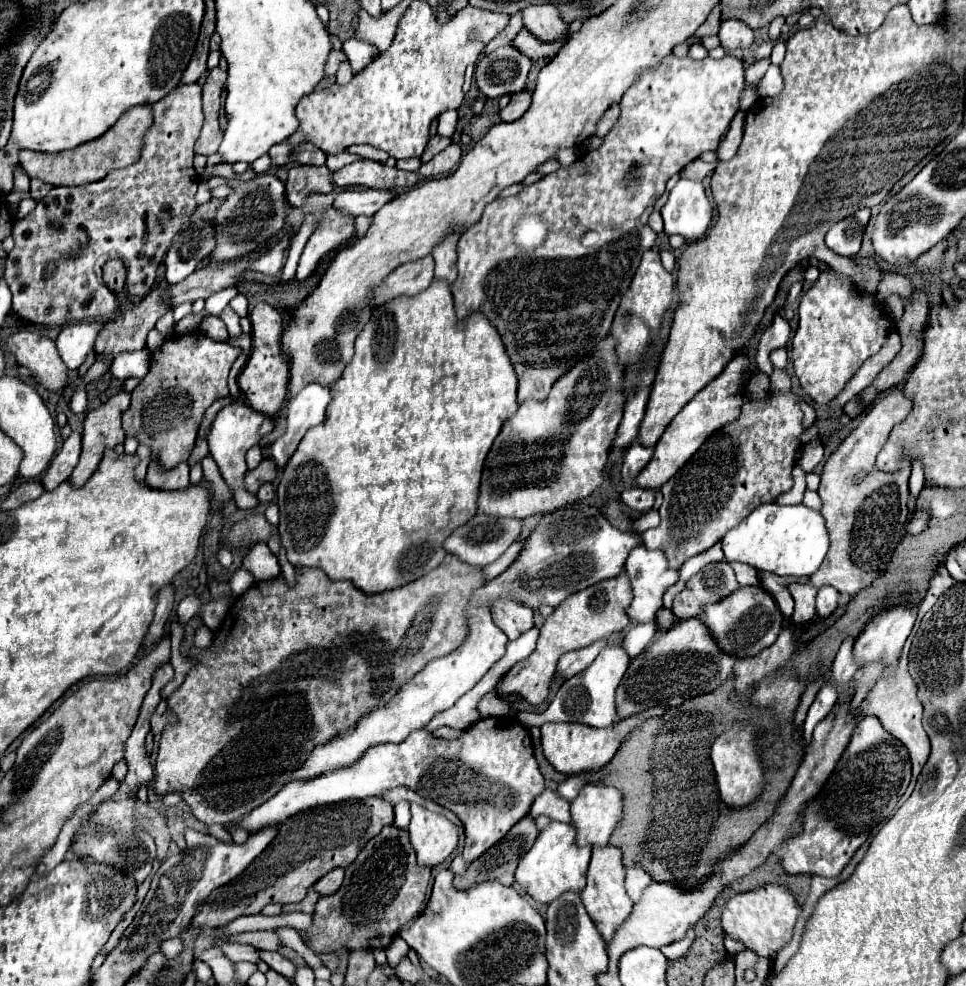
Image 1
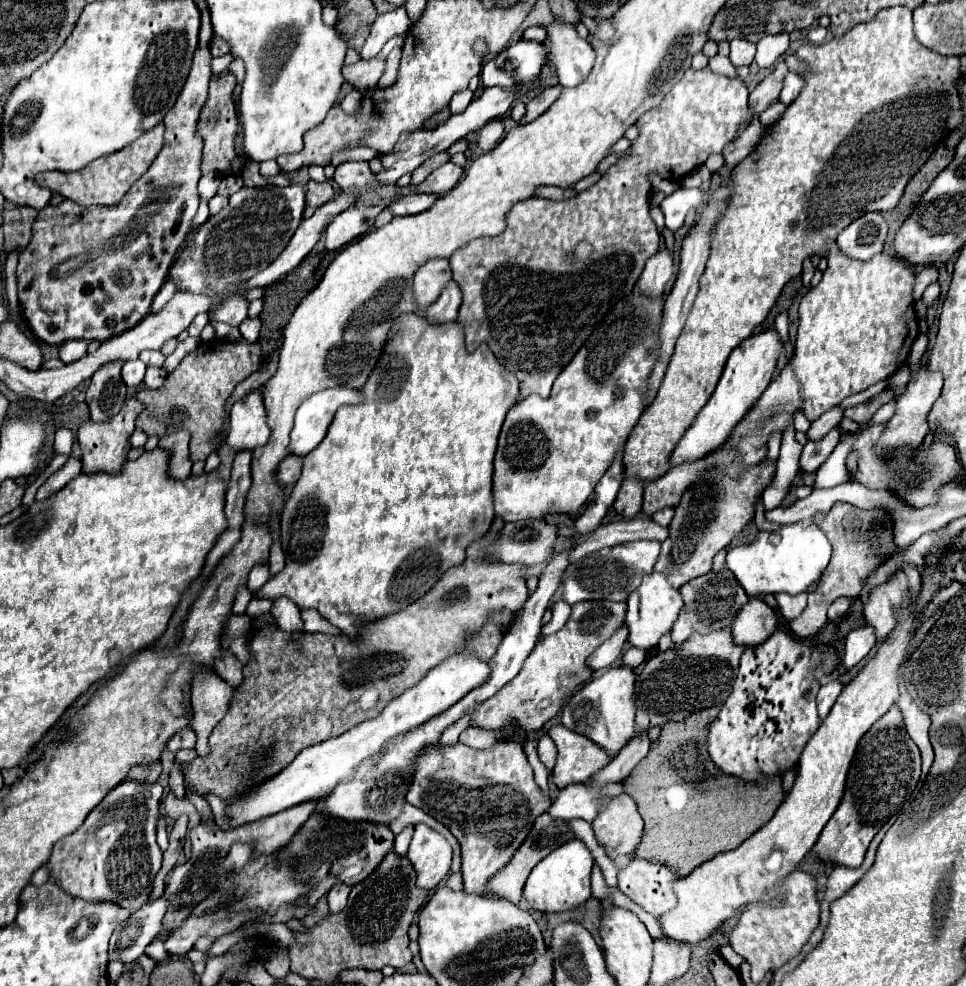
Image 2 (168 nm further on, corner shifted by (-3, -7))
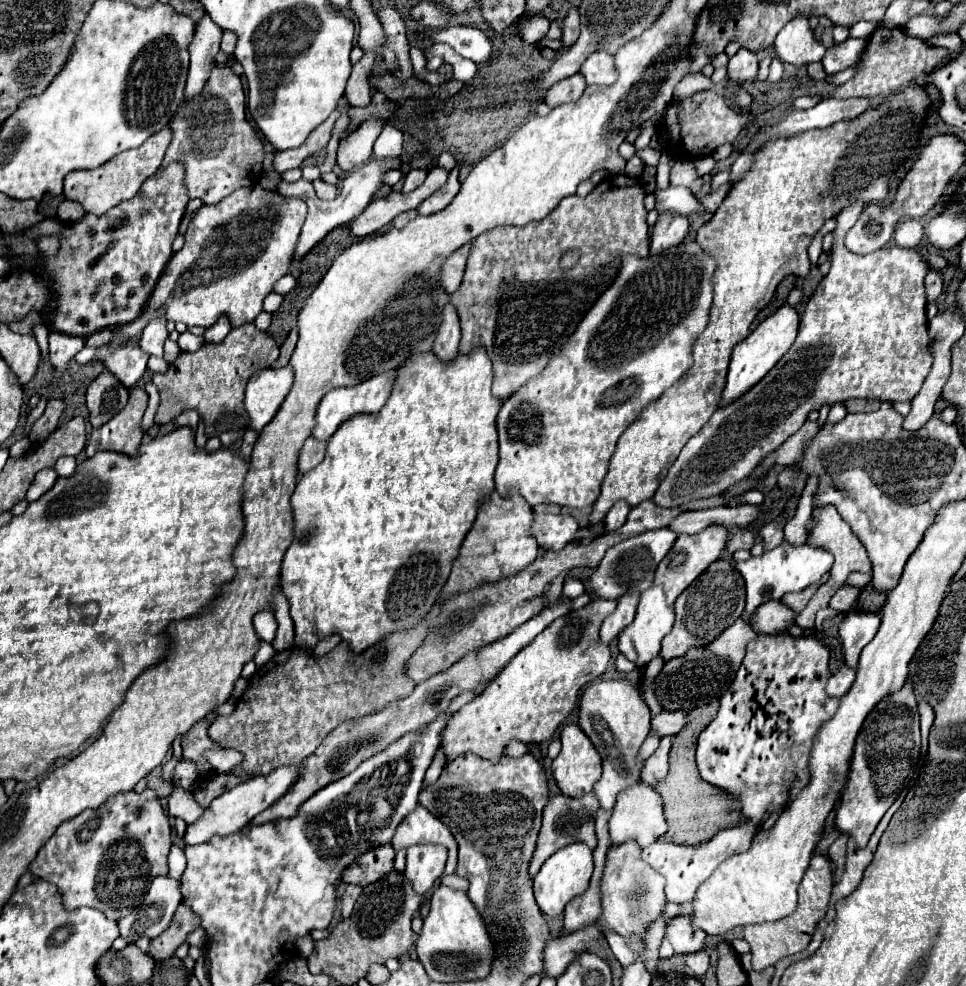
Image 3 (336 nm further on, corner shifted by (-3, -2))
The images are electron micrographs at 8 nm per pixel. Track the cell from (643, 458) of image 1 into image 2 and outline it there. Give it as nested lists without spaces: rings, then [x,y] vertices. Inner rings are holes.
[[[626,479],[614,501],[616,513],[622,517],[628,517],[628,519],[638,515],[642,509],[642,489],[644,489],[644,485],[638,479]]]

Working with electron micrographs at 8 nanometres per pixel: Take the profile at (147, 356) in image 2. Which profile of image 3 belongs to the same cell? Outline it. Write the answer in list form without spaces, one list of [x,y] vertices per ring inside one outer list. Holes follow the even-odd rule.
[[[160,308],[160,312],[156,314],[154,320],[150,320],[142,332],[142,338],[140,338],[140,348],[152,356],[158,356],[162,358],[162,346],[164,346],[164,340],[168,338],[168,332],[166,332],[166,320],[164,320],[164,308]]]

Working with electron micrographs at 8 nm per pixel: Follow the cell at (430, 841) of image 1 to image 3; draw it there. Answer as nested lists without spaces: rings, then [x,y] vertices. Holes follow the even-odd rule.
[[[416,844],[408,848],[404,874],[408,874],[416,894],[424,896],[444,874],[446,856],[448,850],[442,844]]]

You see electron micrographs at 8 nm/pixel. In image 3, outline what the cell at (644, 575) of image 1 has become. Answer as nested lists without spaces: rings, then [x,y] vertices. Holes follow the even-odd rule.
[[[650,586],[648,590],[640,592],[640,602],[638,602],[638,610],[636,610],[636,618],[634,622],[624,628],[618,636],[618,648],[624,656],[628,656],[628,660],[636,662],[636,666],[646,666],[658,652],[660,652],[660,642],[662,638],[672,630],[674,624],[674,608],[666,602],[664,596],[664,588],[660,586]]]

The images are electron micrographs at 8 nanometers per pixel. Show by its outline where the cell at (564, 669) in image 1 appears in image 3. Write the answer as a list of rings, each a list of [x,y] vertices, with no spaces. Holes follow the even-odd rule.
[[[628,594],[618,600],[618,608],[604,620],[600,628],[600,644],[610,646],[618,638],[618,634],[628,624],[632,624],[636,614],[636,604],[638,604],[638,594]]]

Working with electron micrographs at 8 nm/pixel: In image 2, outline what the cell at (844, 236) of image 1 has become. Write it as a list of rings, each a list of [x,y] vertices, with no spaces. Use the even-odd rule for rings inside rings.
[[[864,213],[852,221],[840,235],[840,249],[854,259],[870,259],[880,253],[888,235],[888,225],[880,213]]]

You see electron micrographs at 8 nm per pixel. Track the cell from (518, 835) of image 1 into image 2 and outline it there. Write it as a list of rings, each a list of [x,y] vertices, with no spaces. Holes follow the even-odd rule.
[[[542,813],[532,831],[530,831],[530,837],[524,841],[524,845],[518,849],[516,857],[508,863],[508,867],[504,867],[504,871],[500,871],[492,881],[490,881],[490,889],[500,895],[500,897],[506,897],[508,901],[512,901],[514,905],[520,901],[522,897],[522,887],[530,875],[530,871],[536,867],[536,863],[540,859],[544,859],[548,853],[552,853],[556,847],[564,845],[564,837],[574,837],[574,831],[570,831],[570,825],[568,821],[562,821],[562,819],[552,819],[548,813]]]

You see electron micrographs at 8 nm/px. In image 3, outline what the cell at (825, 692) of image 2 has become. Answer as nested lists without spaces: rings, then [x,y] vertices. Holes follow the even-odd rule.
[[[844,664],[836,674],[832,674],[832,676],[828,678],[826,694],[828,694],[830,698],[840,698],[840,696],[844,696],[844,694],[848,692],[848,688],[852,686],[854,678],[856,678],[856,672],[854,672],[850,666]]]

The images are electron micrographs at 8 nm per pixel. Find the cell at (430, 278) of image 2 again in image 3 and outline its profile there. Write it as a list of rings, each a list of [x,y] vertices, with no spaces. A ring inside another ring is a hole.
[[[464,244],[462,248],[458,248],[458,252],[452,252],[452,256],[448,256],[448,260],[444,260],[444,264],[440,268],[440,286],[448,294],[454,294],[462,282],[466,258],[468,258],[468,250],[470,250],[468,246],[470,244]]]

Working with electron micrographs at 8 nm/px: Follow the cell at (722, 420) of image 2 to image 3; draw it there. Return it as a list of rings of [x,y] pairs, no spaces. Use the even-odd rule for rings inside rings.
[[[782,306],[770,318],[766,318],[754,332],[750,332],[748,338],[744,338],[740,344],[736,344],[734,350],[732,350],[730,366],[728,366],[726,386],[722,390],[720,408],[732,404],[740,396],[744,396],[748,390],[752,390],[776,366],[776,362],[790,350],[790,346],[796,338],[796,332],[798,332],[798,314],[796,314],[796,310],[790,308],[790,306]]]

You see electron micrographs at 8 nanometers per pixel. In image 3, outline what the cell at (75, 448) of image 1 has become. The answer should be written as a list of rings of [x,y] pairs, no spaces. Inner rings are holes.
[[[54,468],[40,470],[40,472],[36,474],[36,478],[34,478],[32,486],[28,488],[26,500],[28,500],[28,502],[38,500],[38,498],[40,498],[44,492],[48,492],[48,490],[54,486],[54,482],[56,482],[56,480],[58,480],[58,474],[56,474],[56,470],[54,470]]]

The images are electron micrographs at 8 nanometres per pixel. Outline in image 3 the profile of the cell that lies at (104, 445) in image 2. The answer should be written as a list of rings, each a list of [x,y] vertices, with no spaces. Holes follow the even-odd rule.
[[[134,388],[130,392],[130,402],[126,404],[126,408],[118,412],[116,418],[90,432],[84,448],[86,456],[92,458],[96,452],[102,450],[136,456],[142,440],[140,420],[144,416],[146,406],[148,406],[148,394],[142,388]]]

